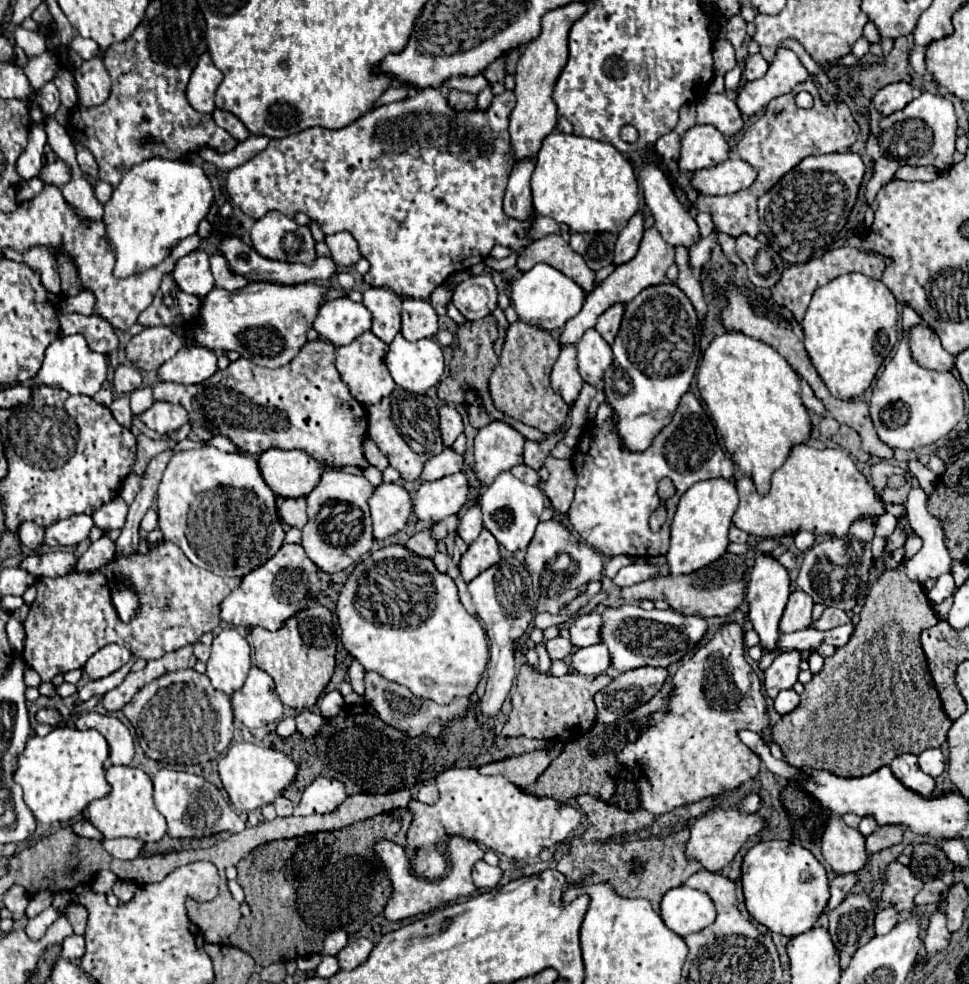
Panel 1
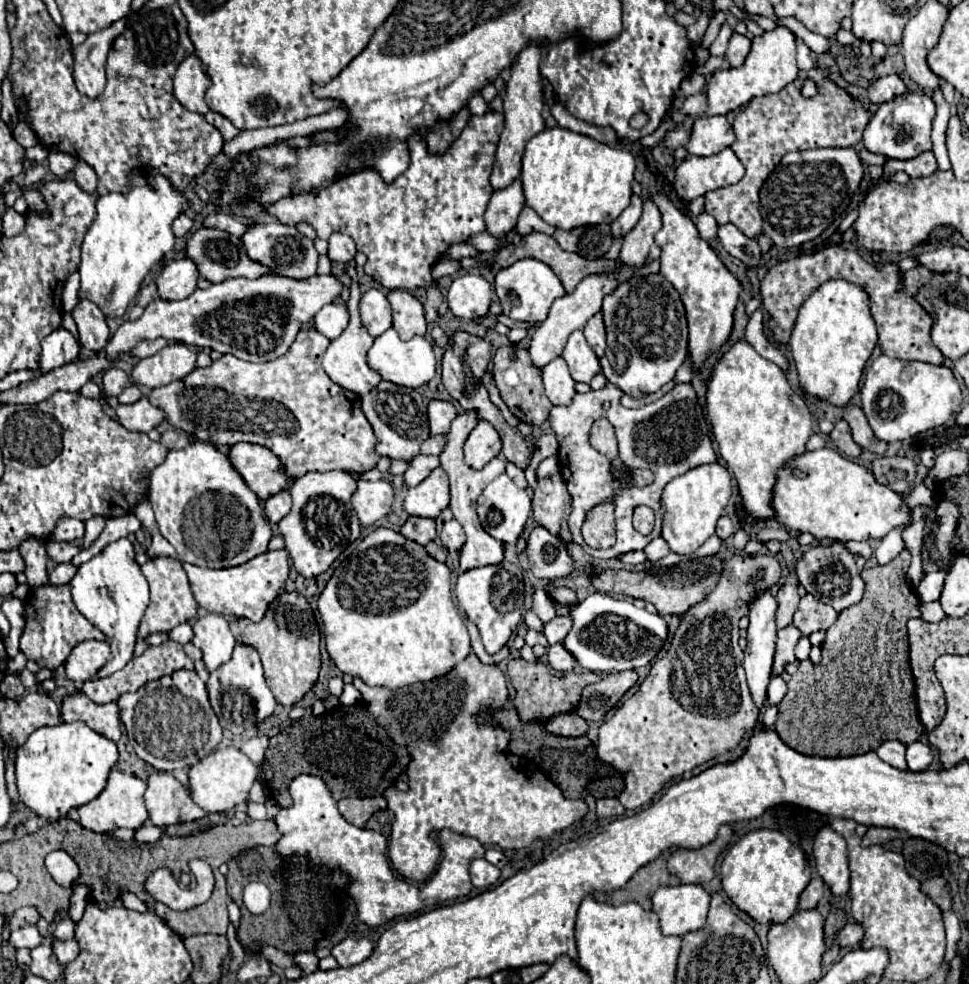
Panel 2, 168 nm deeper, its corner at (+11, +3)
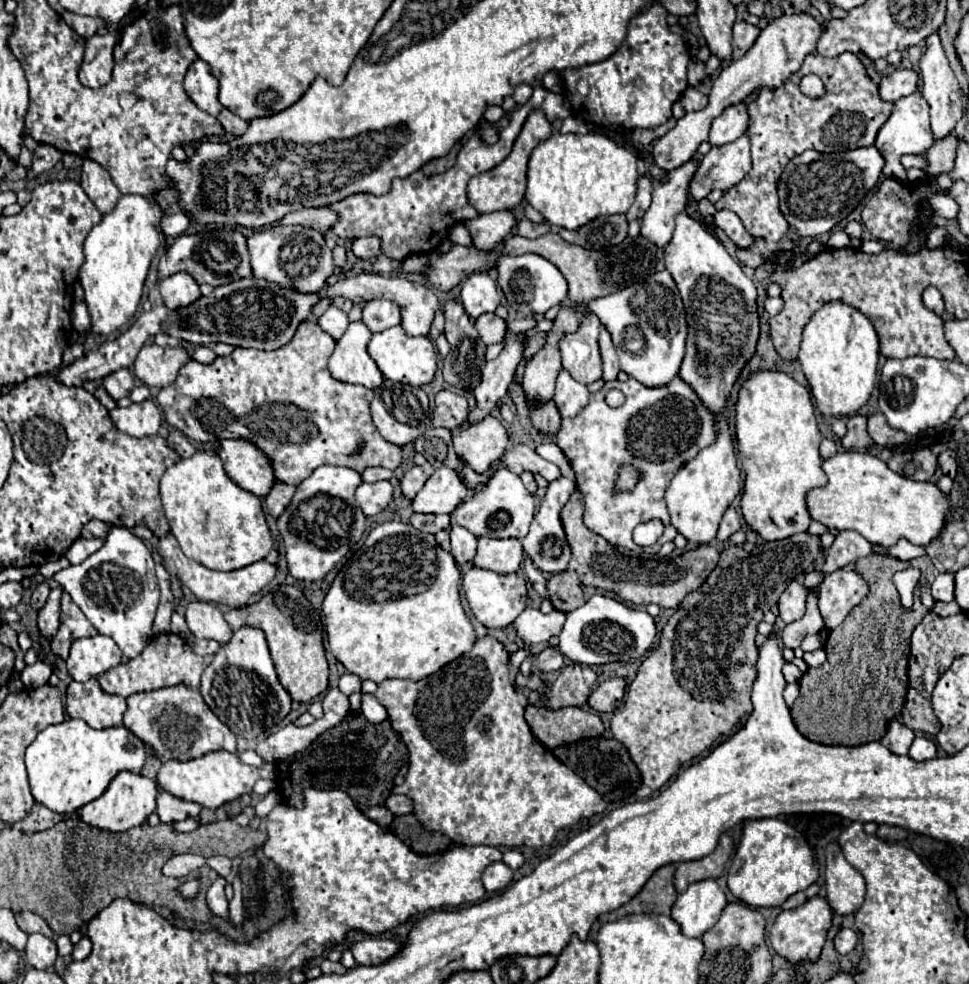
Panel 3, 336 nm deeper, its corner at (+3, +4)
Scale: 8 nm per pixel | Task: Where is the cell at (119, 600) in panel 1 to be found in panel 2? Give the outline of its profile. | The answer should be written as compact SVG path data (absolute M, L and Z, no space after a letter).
M130 540L110 542L100 554L80 564L74 578L68 582L74 606L88 622L104 632L114 654L114 658L94 678L104 678L116 670L122 670L134 658L138 624L148 606L148 582L144 580L144 574L134 556L136 554Z

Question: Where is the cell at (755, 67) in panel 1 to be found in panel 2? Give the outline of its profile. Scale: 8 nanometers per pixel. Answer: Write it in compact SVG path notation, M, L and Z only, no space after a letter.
M732 32L730 36L730 44L726 50L726 60L730 62L730 66L742 66L748 52L750 52L750 40L738 32Z

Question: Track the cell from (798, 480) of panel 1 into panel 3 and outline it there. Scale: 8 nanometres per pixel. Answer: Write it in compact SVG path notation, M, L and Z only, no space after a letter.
M844 451L836 453L822 463L828 483L818 489L810 489L806 505L812 521L826 525L828 529L852 529L864 535L872 545L890 547L900 537L914 545L926 545L940 535L944 515L948 511L948 499L934 483L916 483L888 469L884 461L874 455Z

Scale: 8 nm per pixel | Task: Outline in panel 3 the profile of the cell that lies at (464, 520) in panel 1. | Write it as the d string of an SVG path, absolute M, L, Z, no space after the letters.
M452 525L450 541L452 541L452 551L450 553L454 555L458 565L468 563L468 561L474 559L474 555L476 555L476 537L468 529L464 529L460 525Z

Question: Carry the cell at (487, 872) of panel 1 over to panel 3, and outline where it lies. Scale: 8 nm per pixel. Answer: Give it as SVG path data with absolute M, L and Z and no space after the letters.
M502 861L488 865L482 873L482 883L484 883L486 891L500 891L500 889L508 887L510 881L512 881L512 869L506 867Z

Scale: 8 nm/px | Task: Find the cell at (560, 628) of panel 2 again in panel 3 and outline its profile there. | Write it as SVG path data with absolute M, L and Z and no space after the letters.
M526 607L526 611L514 621L514 627L516 627L518 637L524 643L528 643L528 645L546 643L550 637L560 635L560 631L564 627L564 619L566 619L566 615L558 609L544 615L540 609Z

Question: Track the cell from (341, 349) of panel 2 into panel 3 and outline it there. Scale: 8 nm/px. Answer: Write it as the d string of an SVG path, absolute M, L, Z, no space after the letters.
M350 323L348 331L336 341L336 349L328 361L328 371L342 383L356 383L368 389L382 385L384 377L376 361L368 355L372 331L362 323Z

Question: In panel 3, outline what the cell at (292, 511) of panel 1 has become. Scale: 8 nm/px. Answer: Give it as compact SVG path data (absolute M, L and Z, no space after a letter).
M276 483L272 487L272 491L266 495L266 509L268 509L268 513L278 519L284 513L284 509L290 505L294 493L296 493L296 487L294 485Z

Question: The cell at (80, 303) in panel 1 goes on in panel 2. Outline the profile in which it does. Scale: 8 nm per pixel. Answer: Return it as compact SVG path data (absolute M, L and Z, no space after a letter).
M142 172L142 174L132 174L132 184L130 192L124 194L106 194L98 196L96 202L96 220L88 228L84 242L82 242L82 264L78 268L80 274L80 298L94 302L104 316L110 318L122 318L126 314L126 308L134 300L136 292L140 290L140 282L148 274L148 270L162 260L166 252L174 248L174 234L172 234L172 222L174 218L184 212L188 206L188 200L184 194L176 192L170 184L170 180L158 172Z

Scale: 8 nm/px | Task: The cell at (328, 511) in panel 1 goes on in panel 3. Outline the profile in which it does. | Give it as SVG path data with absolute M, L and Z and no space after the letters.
M322 465L296 487L292 503L278 517L278 531L286 545L286 561L292 577L300 581L322 581L360 541L366 529L366 515L354 499L360 483L362 475L348 467Z

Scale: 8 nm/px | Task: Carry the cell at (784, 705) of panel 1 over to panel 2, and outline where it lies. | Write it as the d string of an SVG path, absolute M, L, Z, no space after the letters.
M774 676L768 686L768 704L780 704L784 694L786 694L786 682L782 680L782 676Z

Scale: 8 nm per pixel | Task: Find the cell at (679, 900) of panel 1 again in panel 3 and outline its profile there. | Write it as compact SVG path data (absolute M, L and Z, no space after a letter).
M704 879L692 883L678 895L670 917L680 925L686 937L702 937L716 925L726 903L726 895L718 883L714 879Z

